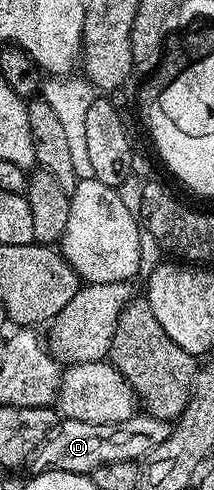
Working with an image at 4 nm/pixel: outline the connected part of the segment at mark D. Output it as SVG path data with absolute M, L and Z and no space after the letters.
M135 414L115 424L93 424L62 418L30 457L28 468L34 474L52 470L92 474L108 462L142 462L152 450L156 450L156 446L160 446L160 442L167 440L171 429L171 421L149 414Z

